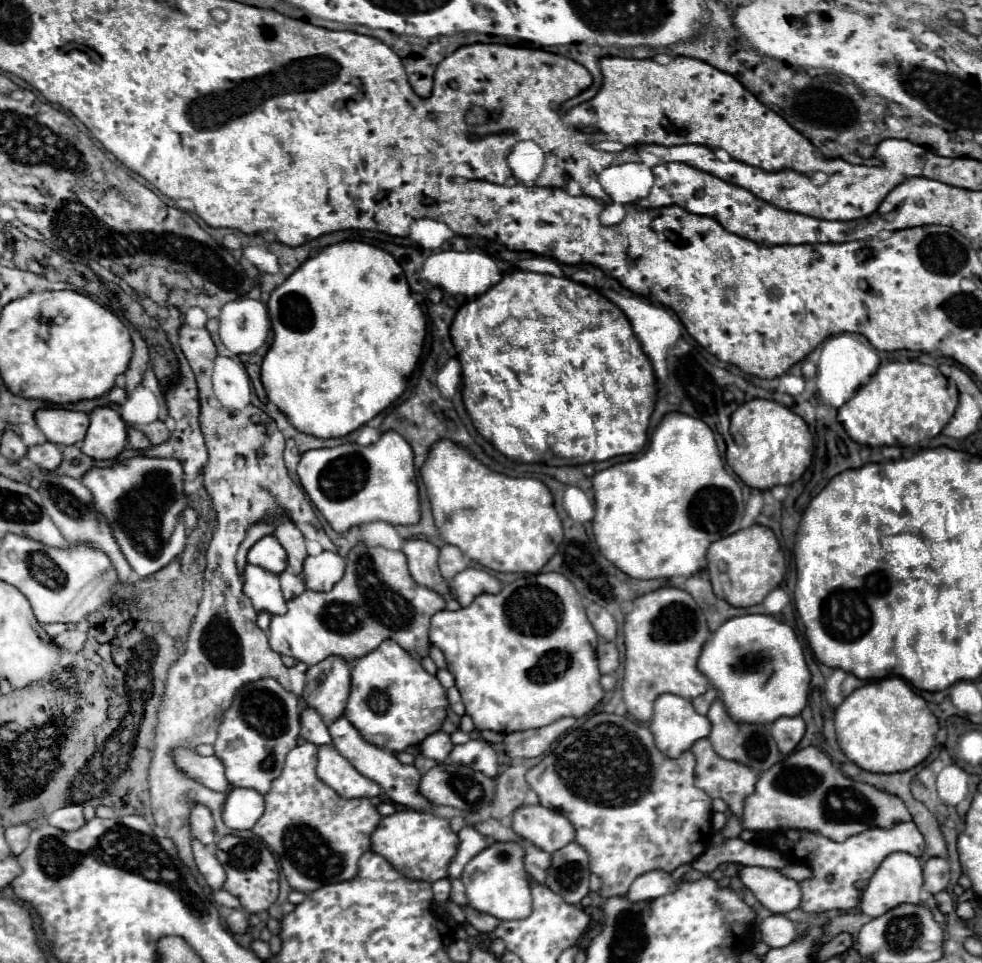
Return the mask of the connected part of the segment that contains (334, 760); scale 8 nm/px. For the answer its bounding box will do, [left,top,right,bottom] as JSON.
[317,746,381,798]

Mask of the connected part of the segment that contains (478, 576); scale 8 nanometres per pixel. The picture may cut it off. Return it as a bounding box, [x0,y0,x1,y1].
[453,568,503,606]

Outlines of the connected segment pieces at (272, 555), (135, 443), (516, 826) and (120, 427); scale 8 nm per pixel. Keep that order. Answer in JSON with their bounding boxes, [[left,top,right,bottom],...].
[[247,534,287,574],[129,428,151,450],[511,806,575,852],[81,406,127,460]]

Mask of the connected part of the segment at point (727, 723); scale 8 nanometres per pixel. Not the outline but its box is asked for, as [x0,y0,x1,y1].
[707,698,779,772]

